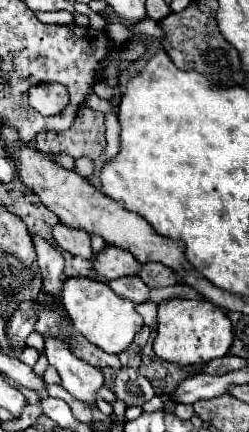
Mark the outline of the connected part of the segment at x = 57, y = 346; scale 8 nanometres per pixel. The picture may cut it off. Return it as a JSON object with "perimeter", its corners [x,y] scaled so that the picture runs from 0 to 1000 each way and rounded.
{"perimeter":[[[209,769],[177,773],[177,815],[249,875],[249,898],[265,898],[297,921],[329,926],[345,940],[386,931],[386,912],[418,889],[418,870],[394,852],[321,833],[281,815],[257,787],[225,782]]]}

